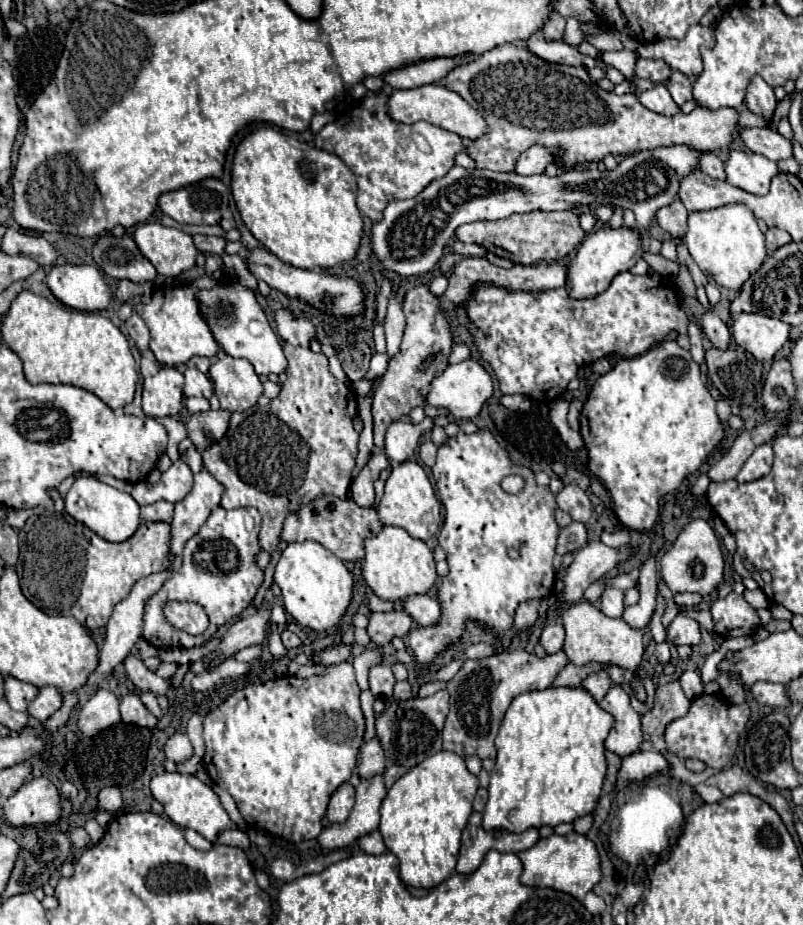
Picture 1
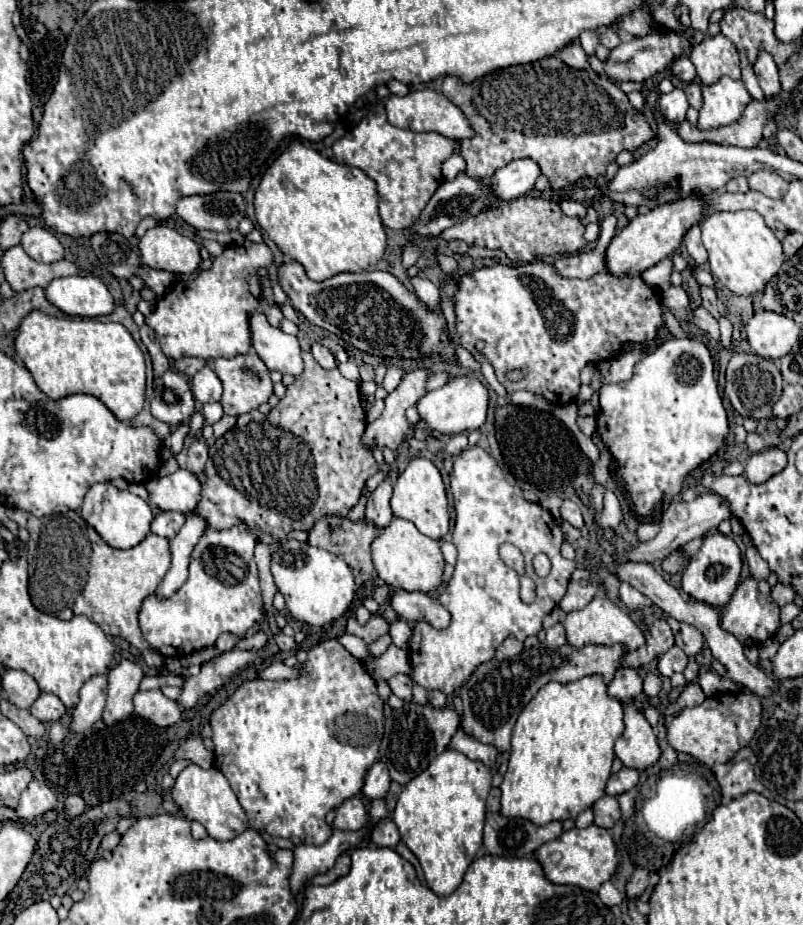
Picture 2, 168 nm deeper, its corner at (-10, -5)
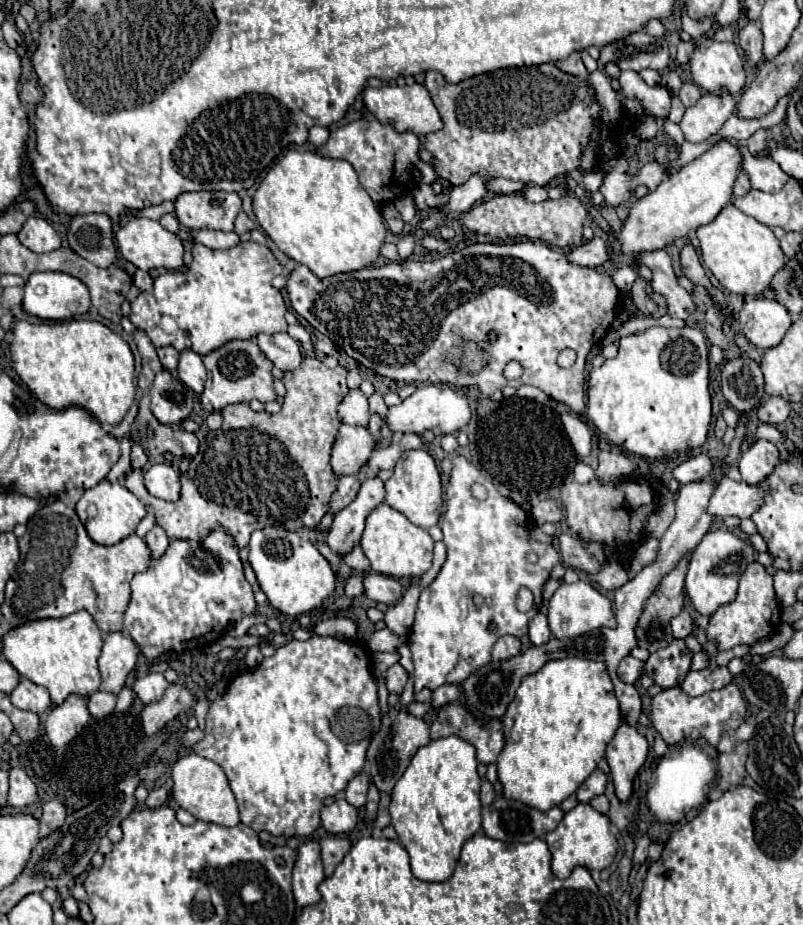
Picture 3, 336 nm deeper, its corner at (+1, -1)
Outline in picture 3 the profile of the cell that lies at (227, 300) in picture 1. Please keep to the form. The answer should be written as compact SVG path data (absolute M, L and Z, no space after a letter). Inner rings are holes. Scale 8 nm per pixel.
M279 332L279 334L257 334L257 346L261 348L261 352L273 362L275 368L287 372L287 370L295 370L301 364L301 346L297 340L293 340L287 332Z

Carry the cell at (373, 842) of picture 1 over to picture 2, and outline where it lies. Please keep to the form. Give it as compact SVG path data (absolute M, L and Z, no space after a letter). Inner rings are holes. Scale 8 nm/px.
M382 818L374 828L372 828L372 842L376 846L388 846L394 848L400 842L400 834L396 830L396 824L390 818Z

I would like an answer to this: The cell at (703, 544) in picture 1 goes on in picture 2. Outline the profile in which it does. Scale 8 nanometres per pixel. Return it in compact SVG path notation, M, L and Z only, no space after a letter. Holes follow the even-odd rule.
M710 532L698 554L692 556L690 564L682 572L682 590L692 598L696 598L698 602L704 602L714 608L722 608L730 602L738 586L740 572L742 572L742 554L738 544L730 536L724 536L720 532Z

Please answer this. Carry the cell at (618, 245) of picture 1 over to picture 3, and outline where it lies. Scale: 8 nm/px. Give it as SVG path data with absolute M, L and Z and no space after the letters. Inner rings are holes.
M721 140L703 156L683 166L677 174L669 174L657 186L657 190L649 192L631 206L629 216L623 222L621 232L617 234L621 254L629 258L639 258L639 254L643 252L661 250L673 244L677 238L687 236L691 230L709 224L731 200L739 162L739 150L727 140Z

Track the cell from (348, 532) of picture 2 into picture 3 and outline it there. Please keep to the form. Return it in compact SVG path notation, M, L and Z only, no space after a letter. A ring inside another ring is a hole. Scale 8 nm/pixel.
M355 544L351 552L343 554L343 562L345 562L349 568L353 568L355 572L367 572L367 570L369 570L369 560L365 558L365 554L363 554L363 550L361 550L359 544Z

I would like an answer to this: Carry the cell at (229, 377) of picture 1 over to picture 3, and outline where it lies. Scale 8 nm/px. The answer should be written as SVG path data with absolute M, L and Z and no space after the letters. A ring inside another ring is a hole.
M255 340L227 342L225 346L203 356L203 364L207 368L207 382L205 382L205 390L201 394L201 404L209 412L223 410L229 404L249 402L253 398L257 398L261 402L269 402L269 400L277 398L277 394L273 390L273 376L271 376L273 364L265 358L265 354L261 354Z

